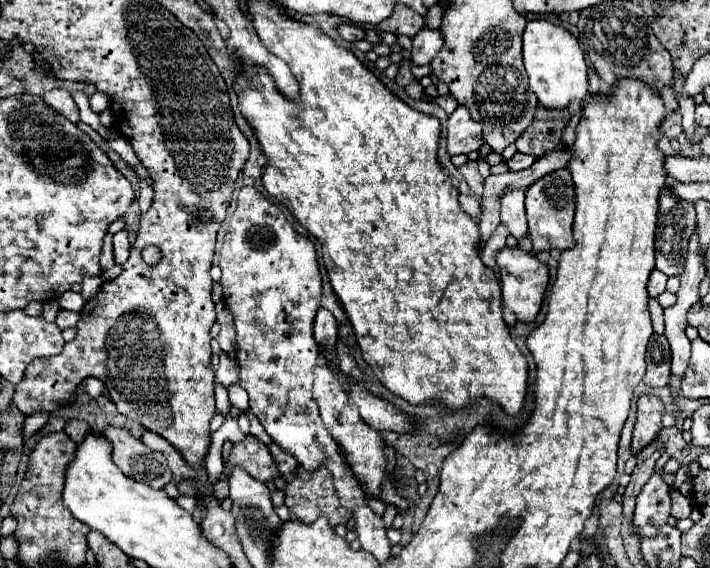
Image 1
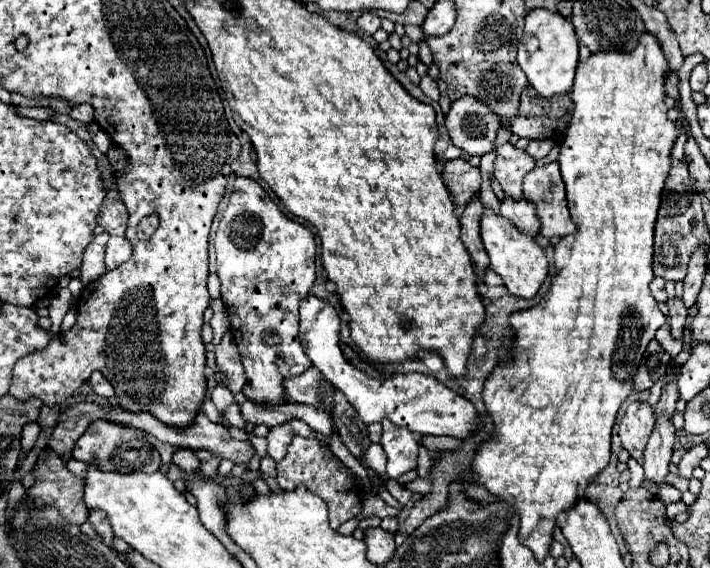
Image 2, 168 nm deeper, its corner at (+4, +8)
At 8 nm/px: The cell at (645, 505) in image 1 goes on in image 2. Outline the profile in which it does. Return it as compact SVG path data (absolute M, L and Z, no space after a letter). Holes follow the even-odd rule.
M660 417L644 449L642 467L644 467L644 479L650 485L656 485L656 487L664 485L670 457L672 457L672 445L674 445L674 425L668 417Z

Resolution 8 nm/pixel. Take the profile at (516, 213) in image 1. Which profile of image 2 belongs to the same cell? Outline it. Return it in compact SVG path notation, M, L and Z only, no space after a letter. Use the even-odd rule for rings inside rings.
M510 143L498 147L498 157L494 163L494 175L502 185L504 195L518 201L522 197L522 179L536 167L536 161L526 155L526 151L518 151Z

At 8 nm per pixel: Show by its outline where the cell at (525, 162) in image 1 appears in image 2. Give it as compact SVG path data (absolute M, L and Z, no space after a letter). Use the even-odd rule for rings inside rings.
M546 139L546 141L530 141L530 145L526 147L526 153L530 153L530 157L540 161L550 153L552 145L554 145L554 141L550 141L550 139Z

